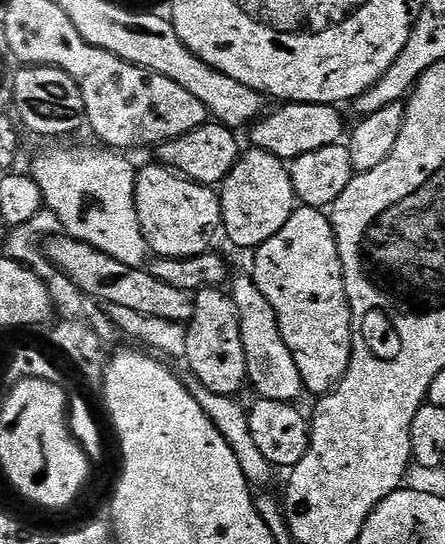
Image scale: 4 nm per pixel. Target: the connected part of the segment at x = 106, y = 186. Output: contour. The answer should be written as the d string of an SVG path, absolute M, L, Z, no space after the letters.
M55 148L53 150L47 150L34 160L31 169L29 169L29 174L33 177L36 185L39 186L40 193L43 194L44 205L53 210L53 212L59 216L61 227L66 232L66 235L73 236L76 240L85 241L89 245L95 246L100 252L107 254L109 257L115 258L116 261L123 263L123 265L126 265L129 268L142 267L148 261L149 249L142 234L136 210L135 186L137 168L123 157L126 155L123 155L122 153L103 148L98 149L99 150L95 148Z

